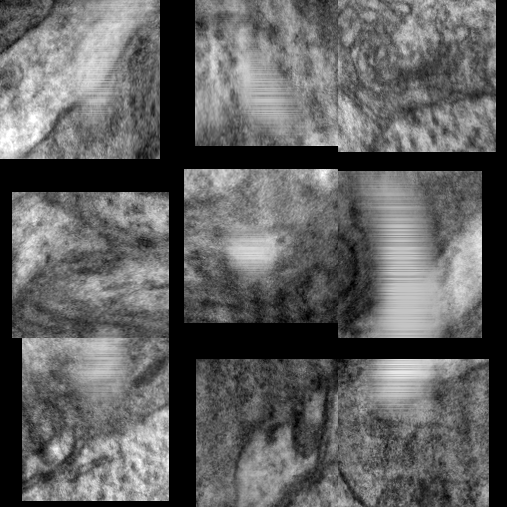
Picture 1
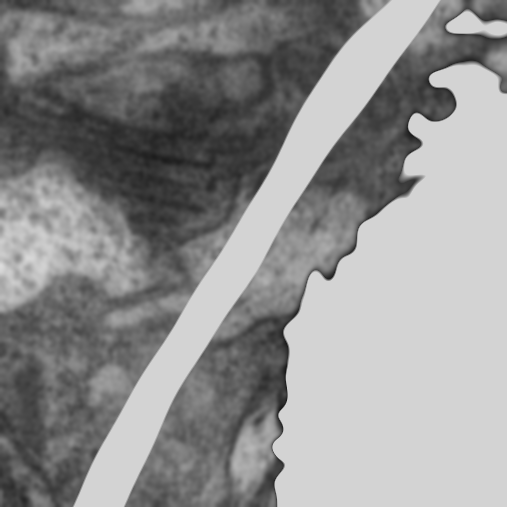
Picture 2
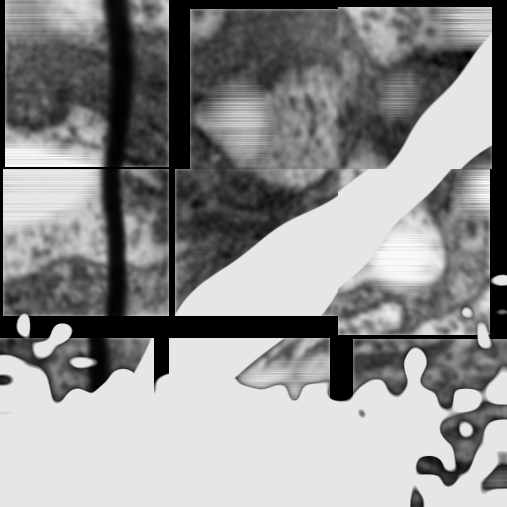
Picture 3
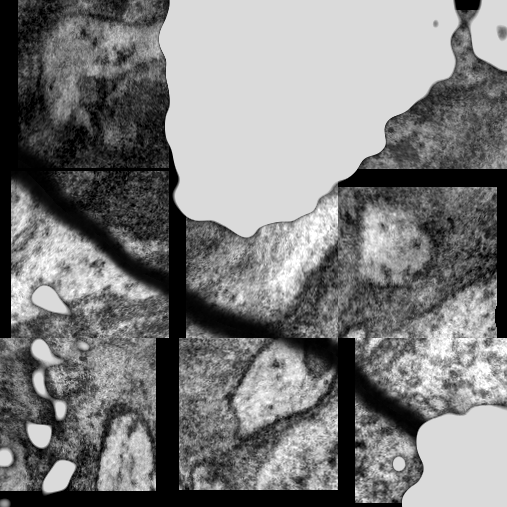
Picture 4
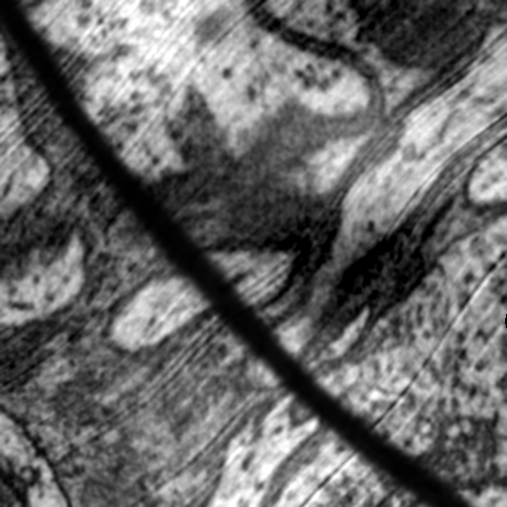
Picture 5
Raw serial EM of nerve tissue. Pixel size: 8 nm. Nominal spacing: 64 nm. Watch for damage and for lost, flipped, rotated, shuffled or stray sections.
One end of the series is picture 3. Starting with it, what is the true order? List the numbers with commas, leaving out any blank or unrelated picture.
3, 4, 2, 1, 5

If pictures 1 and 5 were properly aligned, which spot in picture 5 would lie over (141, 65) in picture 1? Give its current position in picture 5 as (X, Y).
(311, 293)

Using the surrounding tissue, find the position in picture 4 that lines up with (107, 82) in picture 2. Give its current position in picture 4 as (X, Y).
(117, 101)

